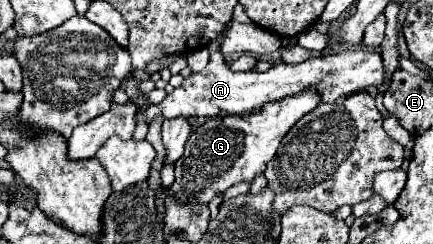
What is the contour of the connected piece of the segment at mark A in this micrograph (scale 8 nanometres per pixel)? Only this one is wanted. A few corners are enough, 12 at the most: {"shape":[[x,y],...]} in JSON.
{"shape":[[212,41],[200,73],[156,115],[248,115],[316,87],[324,103],[384,81],[374,51],[340,51],[266,73],[234,73]]}

